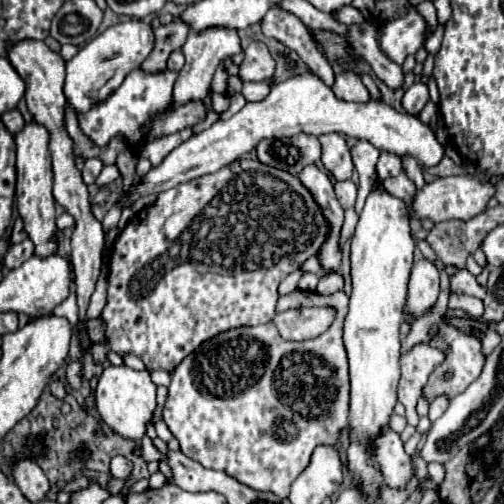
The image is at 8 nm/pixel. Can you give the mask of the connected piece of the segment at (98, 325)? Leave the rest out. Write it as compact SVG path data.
M100 317L90 319L88 329L90 329L90 337L92 337L94 343L102 343L106 339L106 335L104 335L104 321Z

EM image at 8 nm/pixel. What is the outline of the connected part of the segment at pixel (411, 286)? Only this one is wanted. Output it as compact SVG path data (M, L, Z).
M420 257L410 275L408 283L408 309L412 311L410 319L422 315L428 307L432 307L440 293L440 269L426 257Z

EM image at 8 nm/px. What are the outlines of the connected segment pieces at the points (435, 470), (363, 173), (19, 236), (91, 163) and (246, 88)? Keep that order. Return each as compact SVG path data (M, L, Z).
M434 462L427 465L430 480L424 485L424 490L436 489L442 483L445 477L445 469L442 464Z
M360 139L352 147L352 159L354 159L354 167L356 167L358 175L360 175L360 183L362 185L366 183L366 189L358 191L358 199L356 199L356 205L354 205L356 213L362 211L368 193L378 185L378 177L376 177L376 171L374 171L378 155L380 155L380 151L370 141L364 141L364 139Z
M18 215L16 221L14 221L14 225L12 225L10 243L12 243L12 245L14 245L14 243L20 243L20 241L24 241L26 237L28 237L28 233L26 233L26 229L24 229L24 221L22 221L22 217Z
M86 159L84 161L84 169L82 169L84 183L86 185L94 183L94 179L100 175L100 171L102 171L102 161L100 159Z
M245 82L243 83L242 95L248 102L263 100L270 92L267 82Z

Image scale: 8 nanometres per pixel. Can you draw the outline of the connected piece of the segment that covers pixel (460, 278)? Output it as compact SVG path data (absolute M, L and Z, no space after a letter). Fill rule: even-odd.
M466 269L458 271L454 277L450 277L450 289L454 293L462 293L462 295L472 295L472 297L478 297L478 299L484 299L486 297L486 285L480 285L476 281L476 277L472 273L468 273Z

